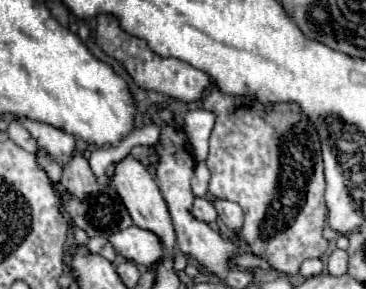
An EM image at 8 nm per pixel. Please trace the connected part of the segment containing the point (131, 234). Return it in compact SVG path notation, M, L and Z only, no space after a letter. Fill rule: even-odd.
M136 225L114 233L110 237L110 243L122 257L126 257L128 261L134 261L138 265L150 267L160 257L164 257L164 247L162 247L160 237L156 237L152 231L140 229Z

